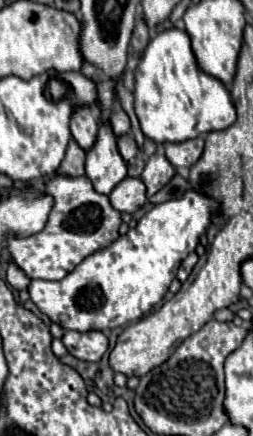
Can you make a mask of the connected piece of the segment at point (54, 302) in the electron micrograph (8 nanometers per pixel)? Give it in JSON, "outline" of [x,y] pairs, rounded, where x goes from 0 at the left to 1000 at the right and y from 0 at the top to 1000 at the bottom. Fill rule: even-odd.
{"outline":[[[743,436],[704,459],[617,468],[530,523],[435,564],[340,587],[261,638],[221,647],[126,642],[111,656],[119,683],[166,720],[253,757],[419,761],[506,748],[585,720],[648,683],[672,647],[696,638],[711,601],[775,573],[854,477],[854,463],[798,454],[798,445],[767,436]]]}

